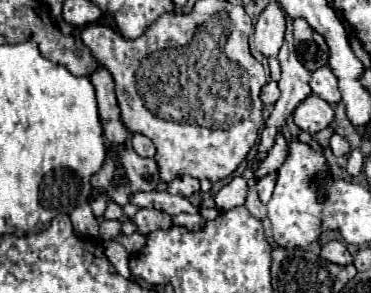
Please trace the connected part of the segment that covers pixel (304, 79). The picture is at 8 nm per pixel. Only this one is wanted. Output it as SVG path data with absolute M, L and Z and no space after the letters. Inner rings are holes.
M287 20L287 34L285 42L279 50L279 62L281 62L281 98L277 100L269 120L265 122L265 130L261 132L261 142L257 146L257 160L263 160L267 152L273 146L273 136L279 128L283 128L285 118L293 114L293 110L311 94L311 72L305 70L305 66L297 60L295 48L293 48L293 30L291 30L291 20Z

